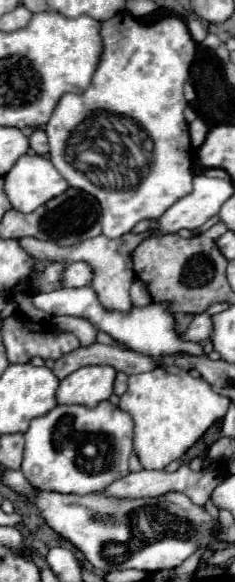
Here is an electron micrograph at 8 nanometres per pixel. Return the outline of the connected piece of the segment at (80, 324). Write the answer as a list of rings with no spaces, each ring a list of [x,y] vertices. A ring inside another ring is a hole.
[[[55,317],[53,321],[55,321],[57,327],[61,325],[63,331],[69,331],[69,333],[77,335],[83,347],[89,347],[89,345],[95,343],[95,333],[97,331],[95,331],[95,327],[89,321],[77,319],[77,317]]]

